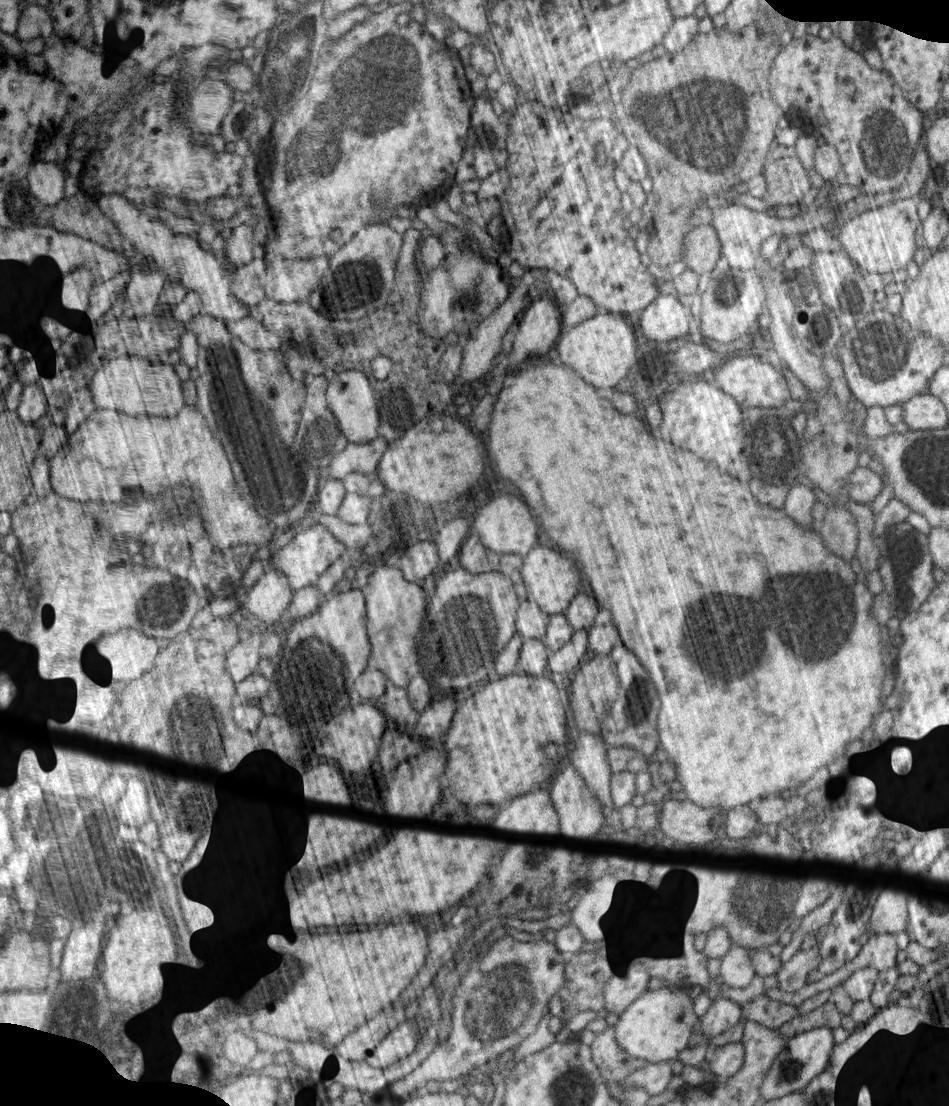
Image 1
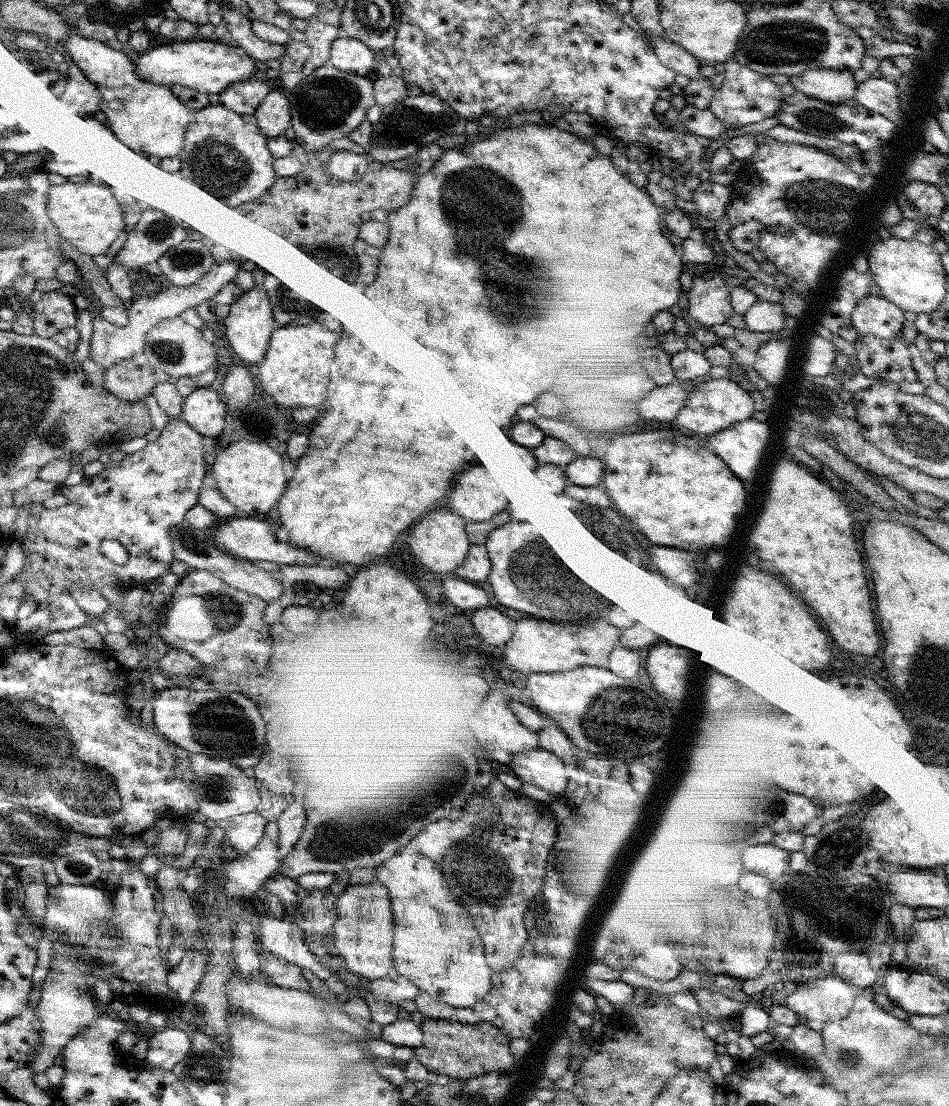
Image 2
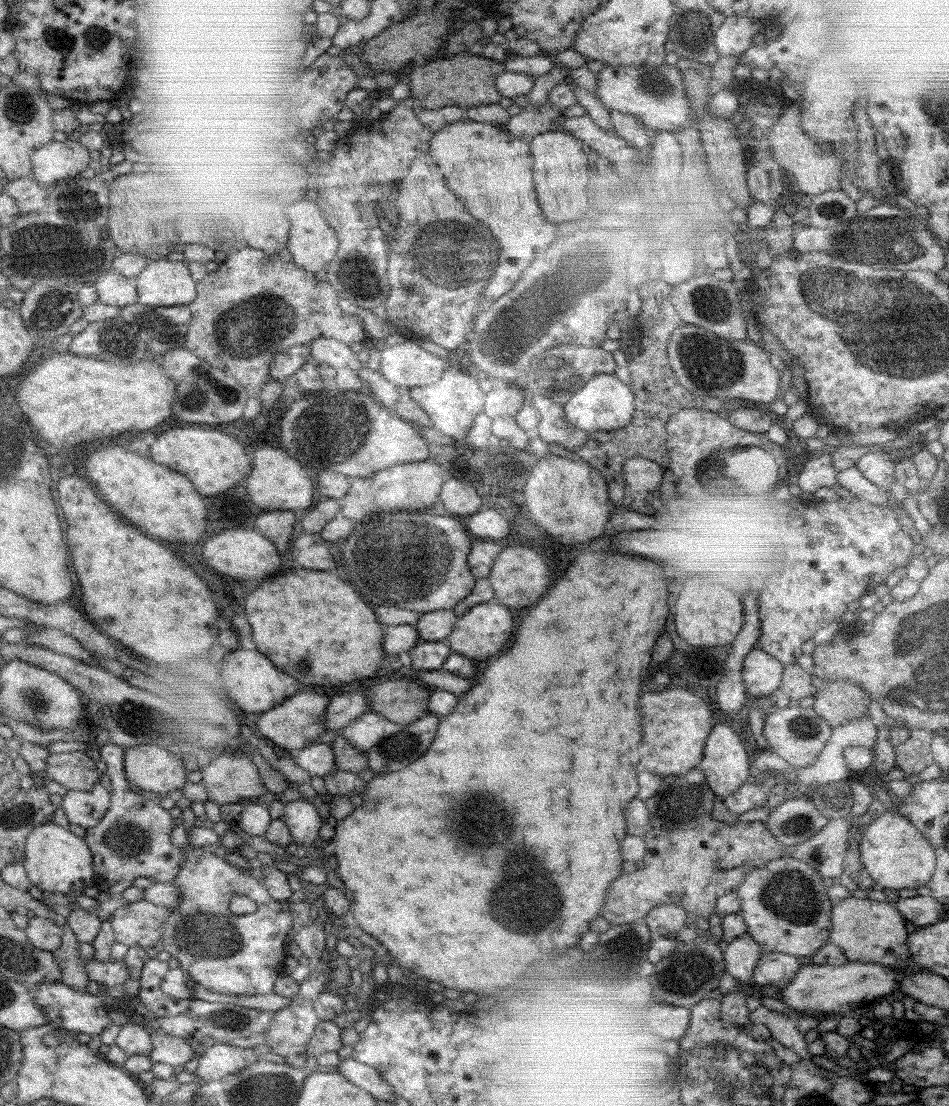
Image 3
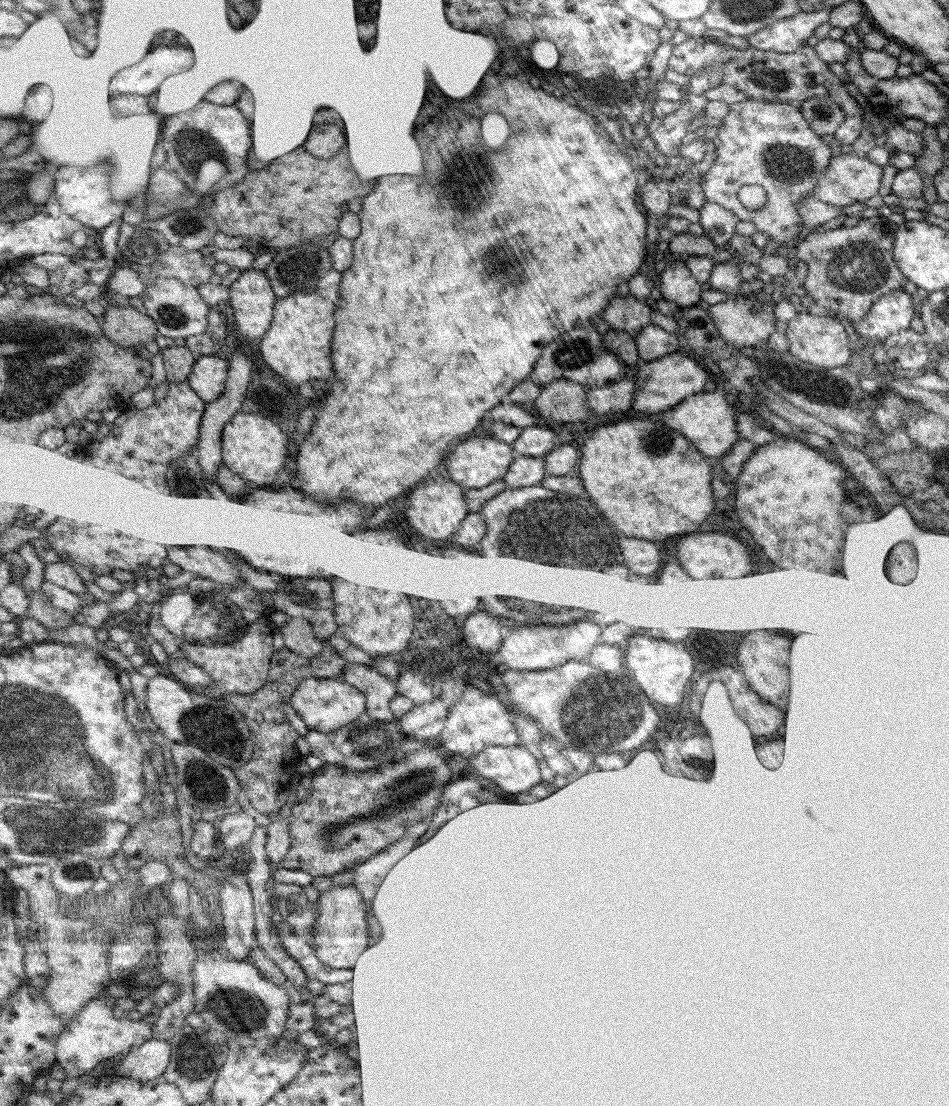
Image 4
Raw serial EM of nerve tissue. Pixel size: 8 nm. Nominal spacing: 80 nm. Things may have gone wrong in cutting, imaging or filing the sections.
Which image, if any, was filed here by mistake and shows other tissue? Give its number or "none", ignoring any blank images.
none

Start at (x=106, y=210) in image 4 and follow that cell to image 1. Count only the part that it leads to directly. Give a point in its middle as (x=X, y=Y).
(x=880, y=241)

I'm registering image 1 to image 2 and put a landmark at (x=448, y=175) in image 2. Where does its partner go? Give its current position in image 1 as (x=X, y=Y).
(x=850, y=585)

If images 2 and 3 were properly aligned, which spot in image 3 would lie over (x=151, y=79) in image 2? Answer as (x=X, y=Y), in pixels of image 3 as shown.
(x=866, y=972)

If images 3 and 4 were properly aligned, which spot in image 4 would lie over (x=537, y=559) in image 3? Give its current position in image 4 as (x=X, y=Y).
(x=415, y=523)

